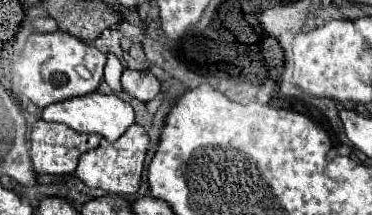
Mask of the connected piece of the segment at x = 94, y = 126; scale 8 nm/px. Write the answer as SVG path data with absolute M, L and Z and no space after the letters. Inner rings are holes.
M93 92L93 94L87 94L87 96L77 96L77 98L69 98L65 102L49 104L43 110L43 120L47 120L47 122L63 122L63 124L67 124L69 128L73 128L77 132L101 134L105 140L115 142L133 124L133 108L125 100L117 98L115 94Z

